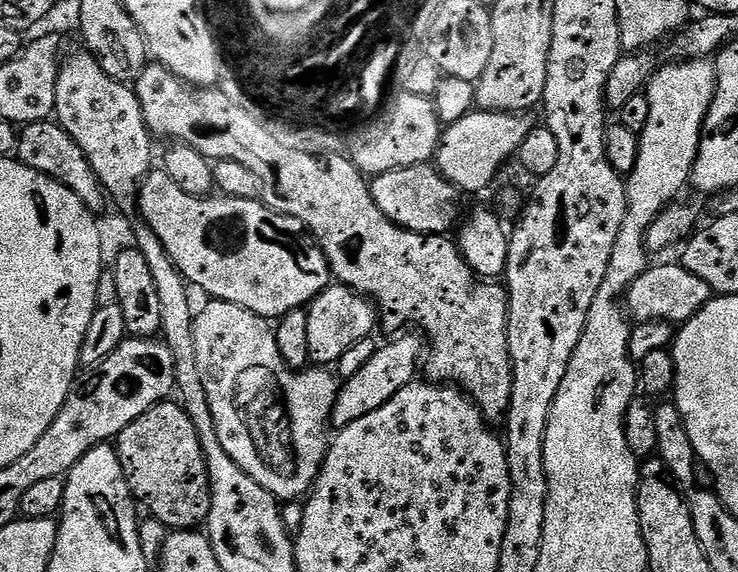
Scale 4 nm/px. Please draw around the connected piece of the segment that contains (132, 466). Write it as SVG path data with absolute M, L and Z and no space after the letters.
M165 402L146 410L142 418L130 422L130 426L126 426L126 430L120 432L114 441L114 447L122 462L124 477L133 497L143 507L145 504L149 508L148 512L158 522L164 523L168 530L196 530L207 521L212 505L210 474L207 470L202 442L198 438L198 430L194 430L194 422L190 422L190 414L186 414L186 410L181 408L179 403Z

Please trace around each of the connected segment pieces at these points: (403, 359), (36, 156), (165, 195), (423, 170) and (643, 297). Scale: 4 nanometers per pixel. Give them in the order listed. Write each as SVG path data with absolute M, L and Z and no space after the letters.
M408 334L397 335L393 339L397 340L393 344L386 345L385 348L384 345L377 347L374 358L370 358L370 362L366 362L366 366L362 366L362 370L358 370L358 374L354 374L354 378L341 383L330 421L333 429L339 430L350 422L358 422L358 418L366 418L366 414L378 410L378 406L386 406L386 402L390 402L390 398L394 398L394 394L398 394L398 390L402 390L417 379L416 367L419 364L421 367L426 344L419 335L416 335L417 337L404 335Z
M49 118L42 122L23 125L18 132L15 155L20 163L30 166L34 170L62 182L70 190L74 190L74 194L78 194L78 198L82 198L82 202L94 214L100 214L100 211L103 210L104 200L106 201L104 187L98 182L86 154L82 154L82 150L78 146L78 142L74 142L74 138L70 138L70 134L66 134L64 127L57 124L55 119Z
M153 170L140 186L138 212L162 238L166 254L193 289L201 288L205 297L242 306L269 322L301 311L333 283L332 267L308 227L269 208L263 199L191 196L170 174Z
M431 163L384 172L371 181L370 187L378 210L382 210L382 214L399 228L409 228L424 236L442 236L451 233L451 228L455 229L461 219L460 189L455 188Z
M683 263L660 264L650 266L635 282L628 287L626 293L626 311L633 321L645 324L651 320L665 320L673 326L682 326L690 318L694 318L714 298L712 287L698 274L690 274Z

